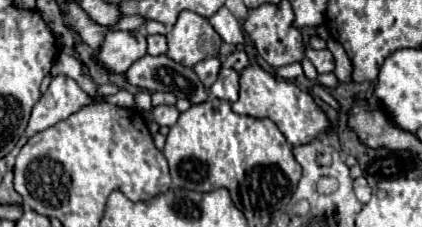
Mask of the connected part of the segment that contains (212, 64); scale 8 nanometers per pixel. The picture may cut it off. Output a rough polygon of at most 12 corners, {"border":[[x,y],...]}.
{"border":[[204,59],[194,65],[196,75],[210,89],[220,71],[220,59]]}

